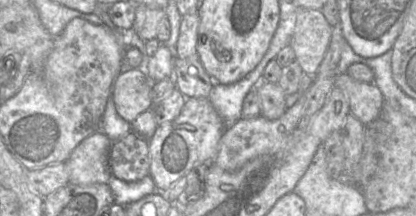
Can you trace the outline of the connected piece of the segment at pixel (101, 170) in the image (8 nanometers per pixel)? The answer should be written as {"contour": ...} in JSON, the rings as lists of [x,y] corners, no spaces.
{"contour":[[[102,131],[94,132],[81,141],[65,162],[69,172],[69,184],[107,183],[112,177],[108,166],[112,144]]]}

